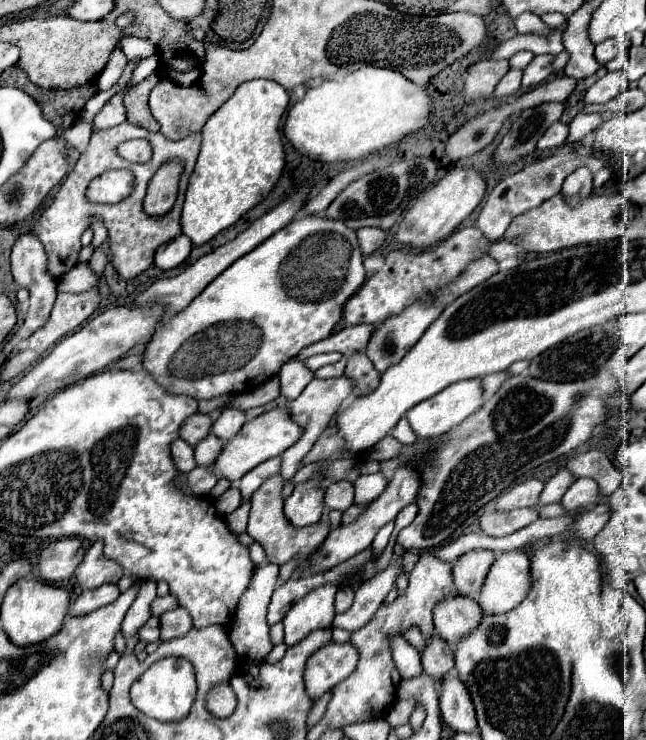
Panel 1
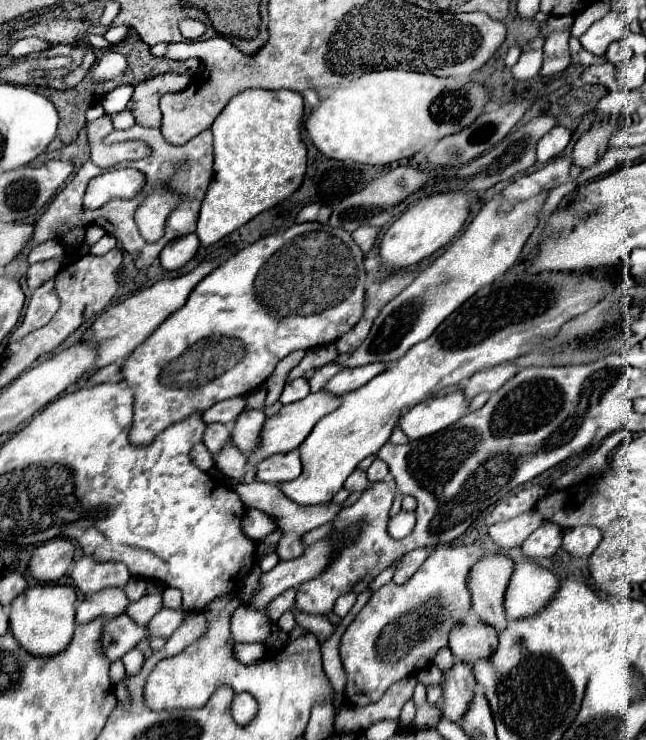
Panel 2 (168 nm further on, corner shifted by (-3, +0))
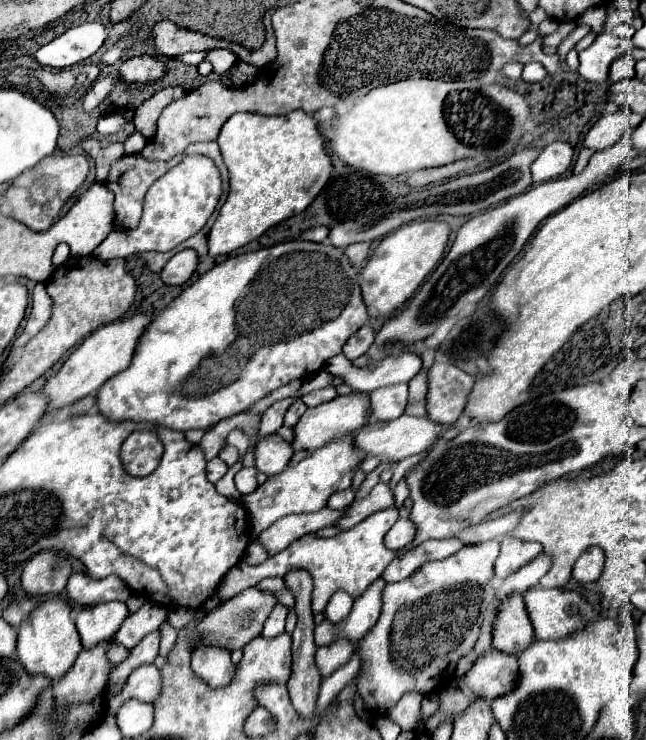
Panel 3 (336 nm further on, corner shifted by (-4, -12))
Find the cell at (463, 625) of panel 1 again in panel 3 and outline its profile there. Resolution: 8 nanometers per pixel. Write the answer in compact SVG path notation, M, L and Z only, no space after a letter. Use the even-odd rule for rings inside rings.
M492 652L478 658L466 674L466 686L478 696L496 700L514 690L518 680L518 658Z

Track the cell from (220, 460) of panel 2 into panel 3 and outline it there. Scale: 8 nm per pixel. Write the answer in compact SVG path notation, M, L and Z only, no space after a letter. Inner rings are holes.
M242 468L242 470L236 474L234 480L236 480L236 488L240 490L240 494L252 494L252 492L258 488L256 474L258 474L256 468Z

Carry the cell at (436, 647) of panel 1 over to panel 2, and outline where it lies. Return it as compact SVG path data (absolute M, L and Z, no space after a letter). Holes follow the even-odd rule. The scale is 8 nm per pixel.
M453 662L453 666L445 672L441 688L443 688L443 716L459 722L469 706L477 682L473 680L471 664Z

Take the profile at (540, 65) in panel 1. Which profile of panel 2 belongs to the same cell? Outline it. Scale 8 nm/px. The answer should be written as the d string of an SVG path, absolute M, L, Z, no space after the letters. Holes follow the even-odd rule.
M569 30L559 32L557 36L549 36L549 40L545 40L543 66L539 70L539 76L553 76L569 66L571 54L569 54L567 40L569 40Z

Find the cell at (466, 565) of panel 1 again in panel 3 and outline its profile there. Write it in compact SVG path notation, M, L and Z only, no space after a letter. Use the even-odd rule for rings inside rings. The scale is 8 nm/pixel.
M522 594L504 600L494 624L494 648L504 654L518 654L534 642L534 628Z

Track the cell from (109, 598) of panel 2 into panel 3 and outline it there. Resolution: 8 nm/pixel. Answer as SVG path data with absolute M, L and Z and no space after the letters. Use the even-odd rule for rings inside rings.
M104 602L78 612L76 628L80 632L82 646L88 650L104 640L110 640L126 616L128 608L124 602Z

